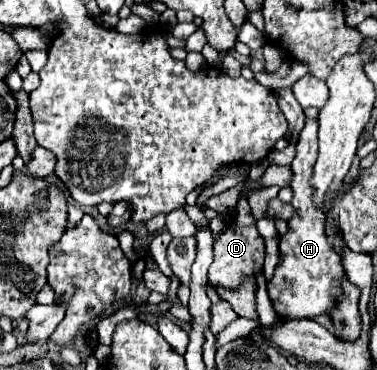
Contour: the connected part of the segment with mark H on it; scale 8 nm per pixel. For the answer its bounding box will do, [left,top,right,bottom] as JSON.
[267,119,345,319]

